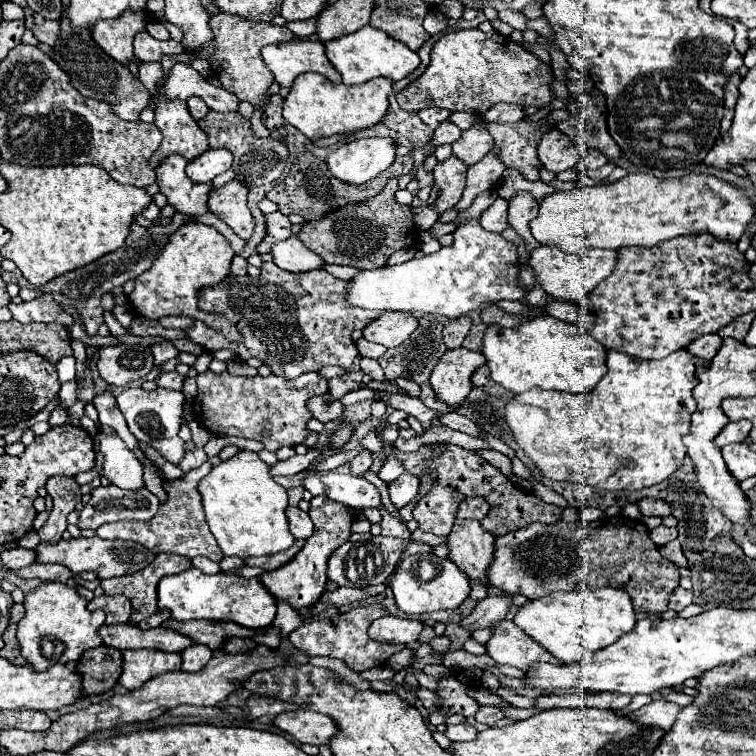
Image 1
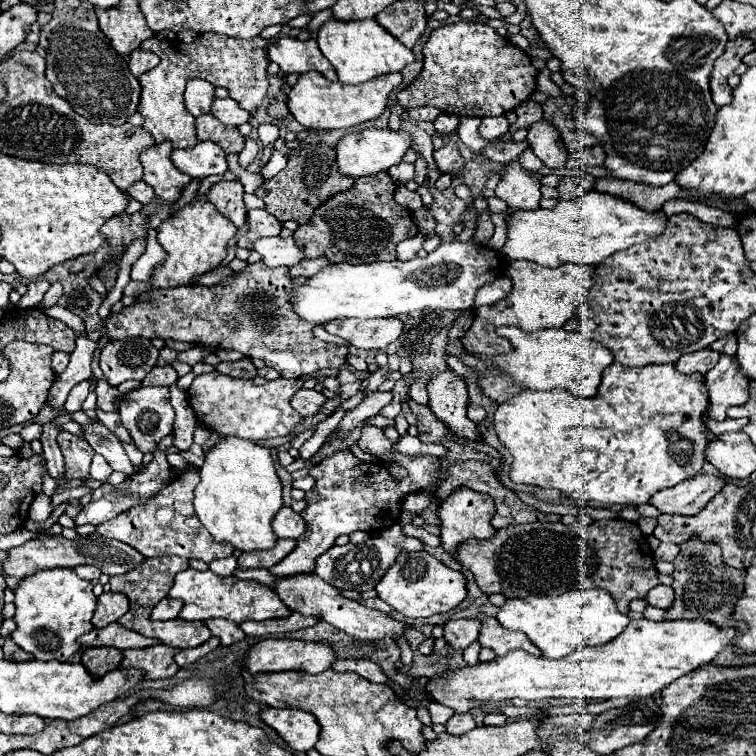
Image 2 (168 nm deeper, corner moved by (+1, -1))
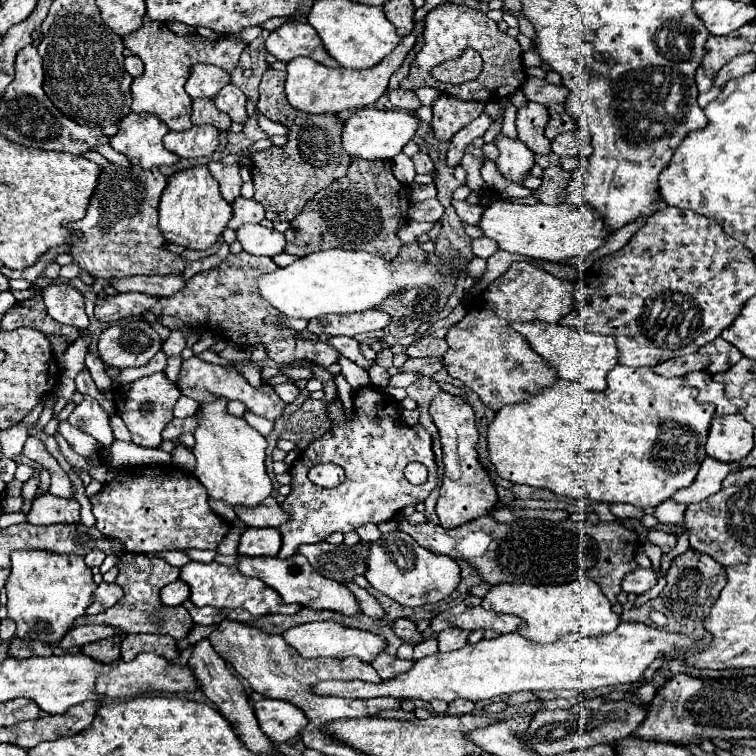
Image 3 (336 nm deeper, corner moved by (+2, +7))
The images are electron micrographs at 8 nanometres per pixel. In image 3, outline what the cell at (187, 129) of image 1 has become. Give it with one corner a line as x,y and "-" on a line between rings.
148,16
144,18
144,26
128,36
124,36
124,46
142,58
144,62
144,74
134,78
132,82
132,112
136,114
154,114
158,116
172,132
184,132
190,124
190,96
184,90
184,84
190,76
190,68
194,64
212,64
220,66
224,72
232,74
232,70
238,64
238,58
242,50
248,46
246,42
218,34
214,32
210,38
188,34
188,36
176,36
170,32
164,24
156,24

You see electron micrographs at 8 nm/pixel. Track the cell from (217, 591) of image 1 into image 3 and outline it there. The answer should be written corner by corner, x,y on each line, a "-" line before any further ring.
190,562
180,568
180,578
190,586
190,602
196,606
214,606
214,608
242,608
250,614
296,614
300,604
284,604
276,590
268,588
262,580
248,578
236,568
228,568
218,562
202,564

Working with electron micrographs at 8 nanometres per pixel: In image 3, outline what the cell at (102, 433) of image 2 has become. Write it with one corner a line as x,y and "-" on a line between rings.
84,396
84,402
80,402
74,412
68,416
68,422
76,428
80,428
82,432
94,436
104,448
112,446
112,442
116,440
110,428
110,418
106,416
106,412
100,408
98,400

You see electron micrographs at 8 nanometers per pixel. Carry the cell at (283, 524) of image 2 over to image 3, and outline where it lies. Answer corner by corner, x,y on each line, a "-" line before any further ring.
272,496
266,498
256,508
236,508
236,514
242,522
246,522
248,526
256,526
256,528
266,528
266,526
278,528
280,524
286,524
286,520
290,518
288,512
284,512
282,506

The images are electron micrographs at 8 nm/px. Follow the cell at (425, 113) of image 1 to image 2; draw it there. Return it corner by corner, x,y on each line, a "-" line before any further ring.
419,106
419,108
409,108
407,114
413,120
429,120
429,122
433,122
441,114
441,110
433,108
433,106

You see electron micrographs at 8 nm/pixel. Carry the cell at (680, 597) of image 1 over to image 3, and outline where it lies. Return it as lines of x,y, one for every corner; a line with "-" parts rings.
638,568
630,574
626,574
624,582
622,582
622,588
624,592
632,592
632,594
642,594
646,590
650,590
652,586
656,586
656,574
652,570
644,570
644,568

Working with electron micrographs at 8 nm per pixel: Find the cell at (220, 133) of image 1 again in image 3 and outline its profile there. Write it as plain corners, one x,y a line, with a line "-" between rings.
202,98
202,100
192,102
192,124
196,124
196,126
212,124
220,132
228,132
232,120
224,112
216,110
216,106
210,98

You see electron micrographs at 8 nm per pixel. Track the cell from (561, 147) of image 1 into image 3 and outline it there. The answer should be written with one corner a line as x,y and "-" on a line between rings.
528,102
518,110
518,138
534,152
534,154
550,154
550,140
544,136
544,128
548,124
548,110
542,104

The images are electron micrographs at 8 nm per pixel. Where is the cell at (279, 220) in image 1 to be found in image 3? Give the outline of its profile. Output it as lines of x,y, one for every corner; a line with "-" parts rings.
236,198
236,202
232,204
234,208
234,216
228,222
228,228
236,230
242,224
260,224
264,220
264,208
256,202
256,200
246,200
246,198

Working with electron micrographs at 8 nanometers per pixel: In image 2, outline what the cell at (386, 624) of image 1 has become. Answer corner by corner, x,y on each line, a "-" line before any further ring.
307,572
307,574
295,574
295,576
287,576
287,578
275,578
275,586
273,590
277,592
277,596
281,598
281,602
293,610
299,612
303,616
317,616
319,620
325,620
327,624
355,636
361,640
381,640
381,638
393,638
397,634
405,632
405,626
397,620
393,620
391,616
387,616
385,612
367,608
361,602
349,600
341,594
339,588
327,584
325,580
321,580
315,572

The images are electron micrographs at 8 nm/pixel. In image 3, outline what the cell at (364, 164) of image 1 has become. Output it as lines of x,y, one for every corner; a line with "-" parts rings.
360,108
356,110
342,128
342,148
350,158
360,160
392,160
402,148
412,140
418,128
418,118
400,110
376,110
376,108

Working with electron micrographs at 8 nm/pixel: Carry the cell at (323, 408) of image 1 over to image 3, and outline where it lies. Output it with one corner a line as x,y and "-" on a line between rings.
280,384
280,386
274,386
274,390
284,402
292,402
300,394
300,390
294,384

